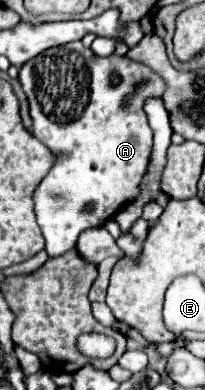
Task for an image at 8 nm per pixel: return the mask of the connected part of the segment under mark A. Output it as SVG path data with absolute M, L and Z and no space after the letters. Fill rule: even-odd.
M82 42L48 48L34 60L28 60L20 68L20 82L30 102L30 114L34 120L32 134L56 152L58 158L34 192L38 226L46 240L46 252L54 258L76 248L80 232L102 226L110 216L114 216L114 212L139 196L152 150L152 128L148 126L144 102L148 98L160 98L162 92L166 92L166 82L146 64L118 54L100 58ZM112 74L118 74L118 84L110 82ZM128 94L132 94L132 100L130 106L124 108L122 100ZM88 202L94 204L94 210L86 210Z

